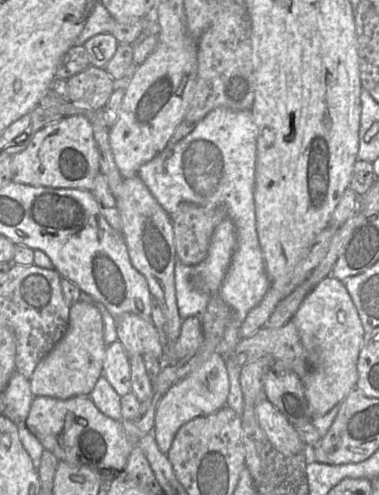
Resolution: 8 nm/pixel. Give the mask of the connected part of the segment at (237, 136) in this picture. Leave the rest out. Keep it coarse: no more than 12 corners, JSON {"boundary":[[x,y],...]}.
{"boundary":[[219,107],[138,171],[170,216],[222,206],[219,289],[244,321],[271,286],[256,231],[258,128]]}

